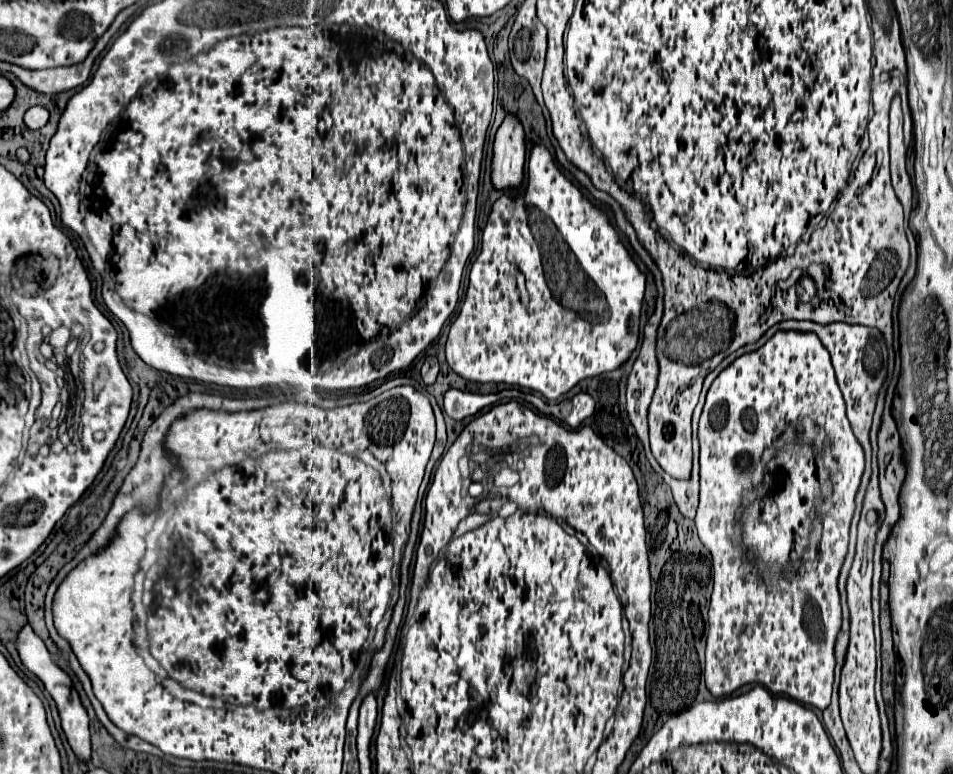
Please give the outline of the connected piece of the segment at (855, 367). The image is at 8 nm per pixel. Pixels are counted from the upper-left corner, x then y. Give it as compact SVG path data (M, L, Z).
M791 319L791 321L781 321L781 323L777 323L775 327L771 327L771 329L765 333L765 339L769 339L769 337L771 337L771 335L773 335L777 329L813 331L813 333L817 333L817 337L823 341L823 345L829 349L829 353L831 353L831 361L833 361L833 367L835 367L837 381L839 381L839 387L841 387L841 391L843 391L843 397L845 397L845 403L847 403L847 417L849 417L849 421L851 421L851 427L853 427L853 433L855 433L855 437L859 439L859 443L861 443L861 445L863 445L863 449L865 449L865 471L863 473L861 484L855 498L856 508L850 526L850 542L848 553L838 578L838 589L840 592L842 606L841 627L843 627L843 611L849 611L848 605L846 603L845 583L855 555L857 525L861 515L863 499L872 473L872 448L871 443L869 443L869 431L871 431L871 421L873 421L873 413L875 413L877 395L879 395L879 389L881 389L881 385L883 385L883 377L881 377L879 373L871 373L871 371L867 371L867 369L865 369L865 365L863 365L863 357L865 357L865 347L867 347L867 341L869 341L869 337L871 337L871 335L875 335L875 331L873 331L871 327L865 327L865 325L851 325L851 323L843 323L843 321L829 323L829 325L819 325L819 323L813 323L813 321L793 321L793 319Z

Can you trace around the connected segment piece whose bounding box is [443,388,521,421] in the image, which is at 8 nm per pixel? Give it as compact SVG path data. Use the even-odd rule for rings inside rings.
M517 388L505 389L497 394L477 394L465 393L459 389L449 389L445 393L443 399L443 411L451 417L451 419L465 419L475 415L477 411L481 411L483 407L492 406L505 400L515 400L521 397L521 392Z

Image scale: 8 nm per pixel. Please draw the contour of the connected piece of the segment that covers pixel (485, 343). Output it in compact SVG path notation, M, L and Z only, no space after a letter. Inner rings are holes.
M535 145L531 149L529 177L523 193L513 197L503 195L495 201L483 231L481 253L471 267L471 281L461 313L449 329L445 355L449 367L467 381L519 385L541 393L549 401L557 401L581 379L613 371L629 359L639 341L639 313L645 295L645 275L637 269L617 231L609 225L607 215L595 209L557 165L543 165L543 159L553 157L545 147ZM531 219L539 223L539 237L541 243L545 243L545 269L541 243L533 235ZM515 267L527 279L527 309L519 299Z

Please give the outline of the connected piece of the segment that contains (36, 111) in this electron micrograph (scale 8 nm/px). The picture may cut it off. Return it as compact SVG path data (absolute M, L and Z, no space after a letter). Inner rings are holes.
M31 107L27 113L25 113L25 125L29 129L41 129L43 125L47 125L49 121L49 111L45 107Z

